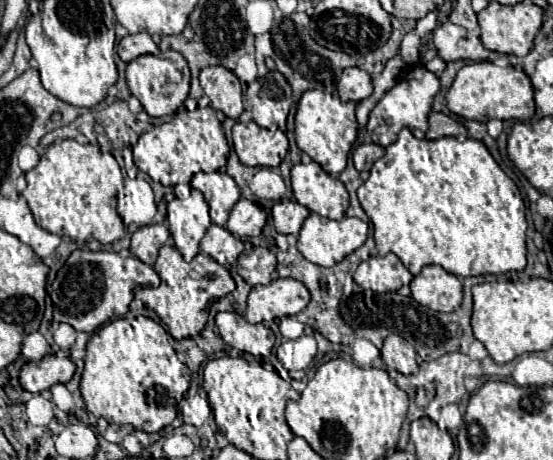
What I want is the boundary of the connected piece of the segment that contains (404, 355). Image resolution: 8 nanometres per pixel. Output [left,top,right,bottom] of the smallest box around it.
[381,335,417,375]

